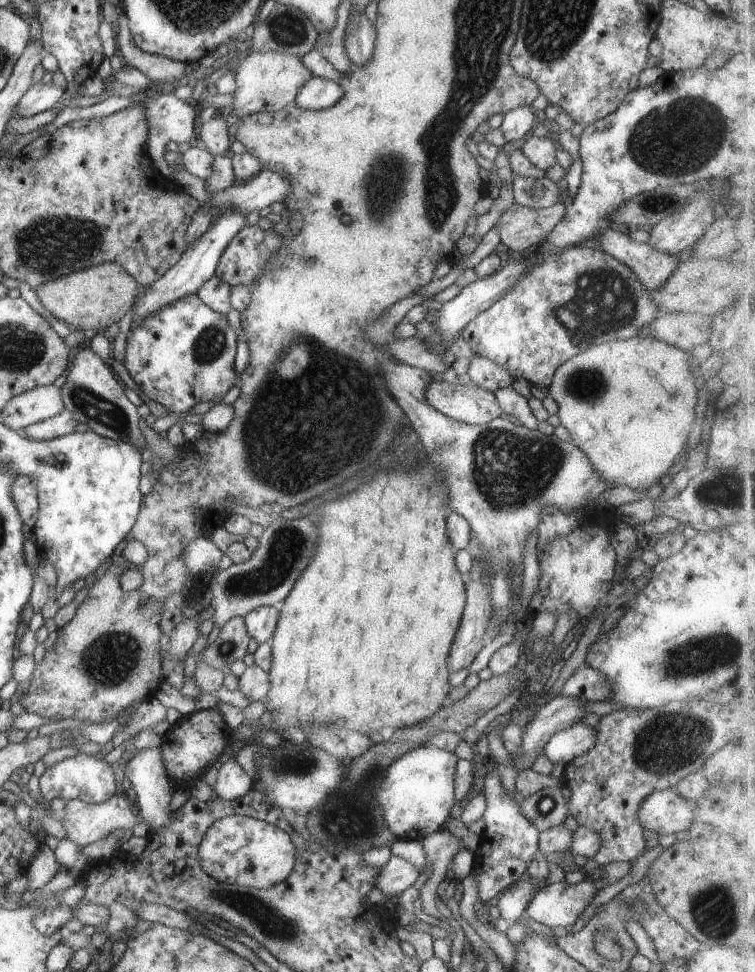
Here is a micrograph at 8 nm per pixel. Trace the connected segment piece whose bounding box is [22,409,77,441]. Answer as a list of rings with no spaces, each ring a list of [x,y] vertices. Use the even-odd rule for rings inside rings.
[[[64,409],[53,417],[27,426],[22,433],[35,441],[49,441],[74,433],[76,423],[77,420],[74,418],[74,415],[69,410]]]

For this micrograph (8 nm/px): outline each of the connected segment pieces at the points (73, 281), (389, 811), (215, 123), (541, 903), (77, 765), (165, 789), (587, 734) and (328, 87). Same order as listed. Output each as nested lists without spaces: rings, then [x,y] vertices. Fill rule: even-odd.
[[[105,262],[47,282],[35,291],[39,302],[54,314],[58,321],[67,323],[72,329],[101,334],[106,333],[111,324],[118,324],[132,308],[139,287],[130,273],[118,263]]]
[[[424,744],[404,753],[387,768],[375,797],[389,830],[398,839],[420,841],[438,831],[446,822],[456,802],[454,774],[458,759],[456,753]]]
[[[220,111],[206,123],[197,126],[198,137],[214,156],[226,154],[226,150],[228,151],[231,146],[233,140],[228,135],[228,125],[231,121],[223,111]]]
[[[586,879],[576,885],[566,881],[546,883],[536,891],[524,914],[550,928],[566,928],[575,924],[597,893],[598,890]]]
[[[80,754],[66,757],[61,762],[52,765],[39,778],[41,795],[48,801],[58,797],[67,802],[74,799],[80,799],[85,803],[104,802],[116,792],[117,783],[112,765],[93,761],[92,758]]]
[[[162,744],[154,748],[140,749],[124,770],[124,775],[131,780],[131,786],[136,792],[135,807],[142,813],[143,821],[149,826],[150,833],[163,829],[173,819],[175,813],[170,805],[175,788],[167,776],[161,746]]]
[[[582,722],[553,734],[543,746],[544,754],[554,763],[565,766],[588,752],[597,741],[596,729]]]
[[[310,77],[301,87],[293,107],[299,110],[321,111],[334,106],[342,97],[341,84],[322,77]]]

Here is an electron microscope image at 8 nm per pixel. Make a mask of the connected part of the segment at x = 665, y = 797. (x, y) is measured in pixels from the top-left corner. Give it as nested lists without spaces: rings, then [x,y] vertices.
[[[675,788],[654,791],[649,794],[638,806],[636,814],[644,829],[654,830],[658,834],[678,834],[688,830],[695,819],[696,804],[684,798]]]

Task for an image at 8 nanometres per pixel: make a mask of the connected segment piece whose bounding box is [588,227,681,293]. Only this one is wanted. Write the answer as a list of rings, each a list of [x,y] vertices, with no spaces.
[[[611,227],[600,231],[590,245],[596,245],[610,257],[623,262],[650,292],[658,291],[676,270],[680,257],[662,253],[650,243],[639,243],[630,236],[614,231]]]

